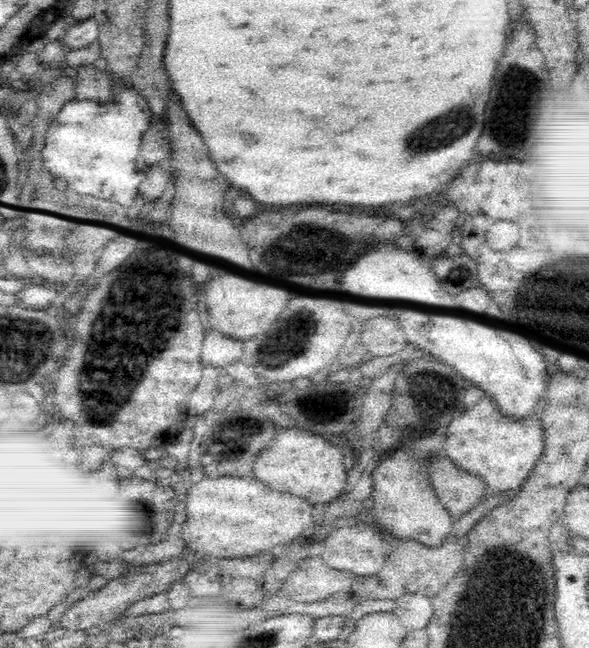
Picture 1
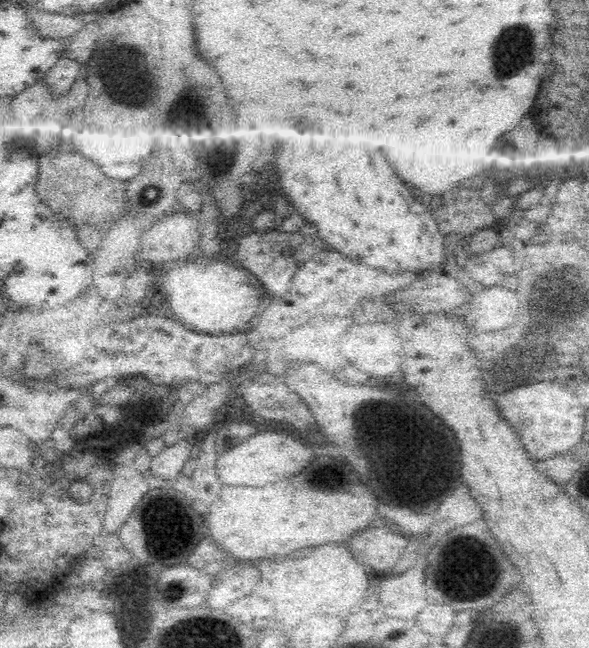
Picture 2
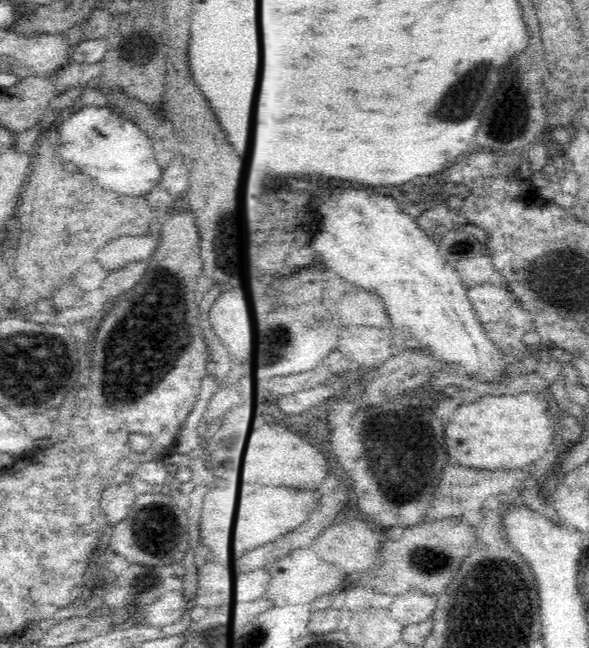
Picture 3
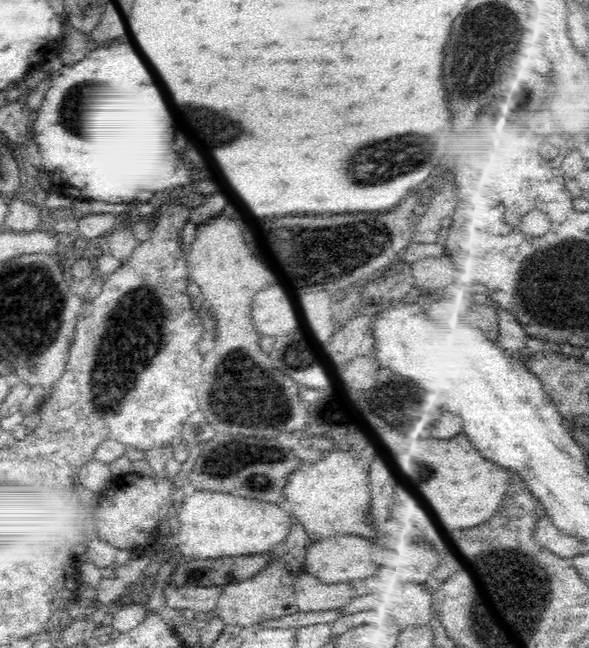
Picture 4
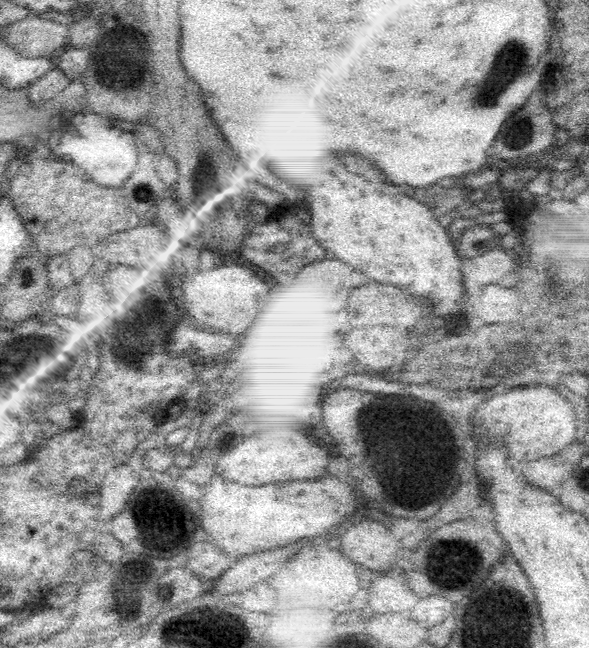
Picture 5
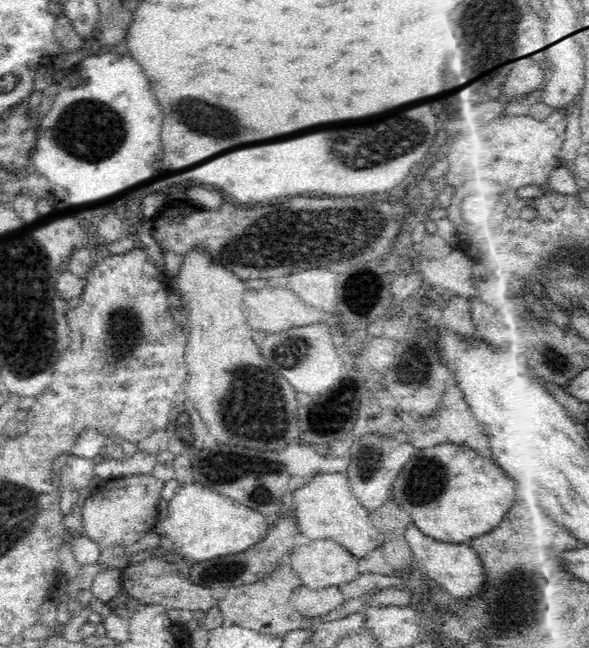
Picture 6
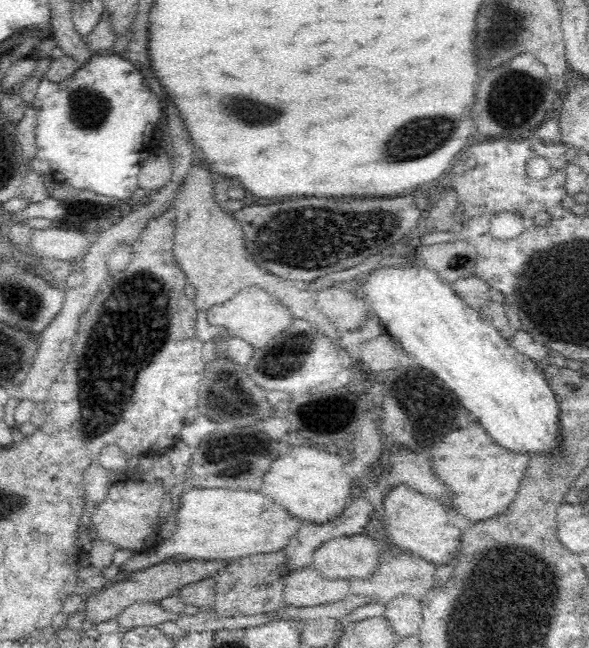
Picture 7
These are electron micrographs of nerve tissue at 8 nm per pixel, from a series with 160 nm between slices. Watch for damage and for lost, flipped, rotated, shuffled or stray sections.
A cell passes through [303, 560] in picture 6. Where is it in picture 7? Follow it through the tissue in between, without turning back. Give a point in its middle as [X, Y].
[347, 557]

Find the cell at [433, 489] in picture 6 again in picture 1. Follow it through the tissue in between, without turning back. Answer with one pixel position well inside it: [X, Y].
[504, 451]

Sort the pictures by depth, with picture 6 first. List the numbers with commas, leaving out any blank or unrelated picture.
6, 4, 7, 1, 3, 5, 2

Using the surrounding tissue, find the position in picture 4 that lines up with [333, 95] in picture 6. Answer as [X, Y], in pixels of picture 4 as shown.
[311, 88]

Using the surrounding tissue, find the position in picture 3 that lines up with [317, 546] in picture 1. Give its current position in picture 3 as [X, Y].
[304, 544]

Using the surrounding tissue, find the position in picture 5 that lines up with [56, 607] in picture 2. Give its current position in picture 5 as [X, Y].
[54, 602]

